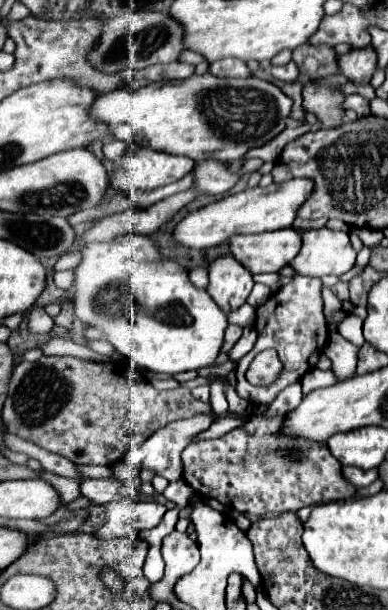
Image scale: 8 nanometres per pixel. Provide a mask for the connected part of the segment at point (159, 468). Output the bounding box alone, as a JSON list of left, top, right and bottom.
[125,413,213,481]

